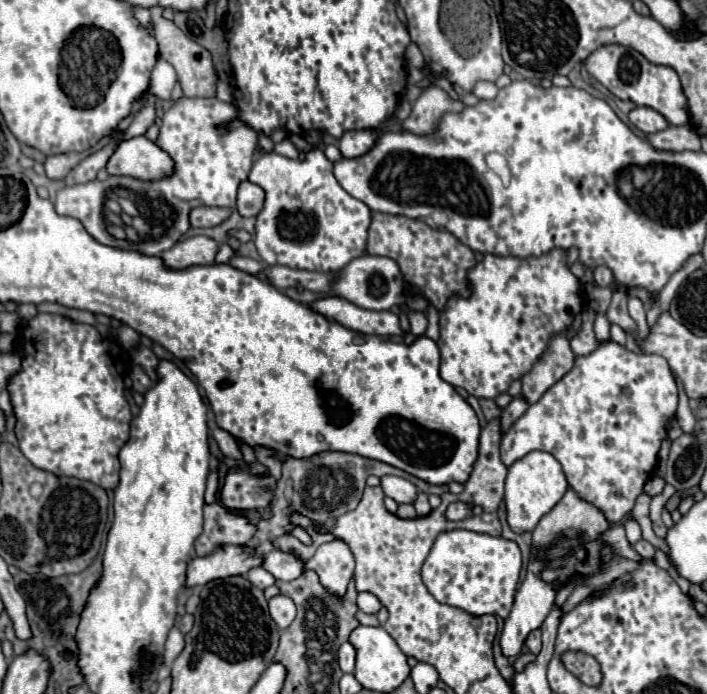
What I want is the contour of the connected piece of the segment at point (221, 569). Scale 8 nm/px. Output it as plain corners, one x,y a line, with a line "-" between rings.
222,545
216,553
208,557
196,557
188,563
186,585
206,585
212,579
222,579
230,575
244,575
248,569
262,565
262,557
254,555
252,549

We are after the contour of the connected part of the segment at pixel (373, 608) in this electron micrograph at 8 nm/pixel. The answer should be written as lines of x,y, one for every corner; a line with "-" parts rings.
358,593
358,607
364,613
378,613
380,611
380,601
372,593

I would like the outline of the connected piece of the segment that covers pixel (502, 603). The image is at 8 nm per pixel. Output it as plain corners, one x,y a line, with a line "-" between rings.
448,531
440,533
422,569
422,579
428,591
446,605
460,607
472,615
498,615
508,617
520,577
522,555
514,541
502,537
480,535
474,531

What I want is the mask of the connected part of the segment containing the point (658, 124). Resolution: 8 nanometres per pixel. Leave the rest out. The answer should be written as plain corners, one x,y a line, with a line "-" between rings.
634,107
628,113
628,119
642,131
642,133
656,133
666,129
670,123
666,121
666,117
662,117
658,111
650,109
650,107

